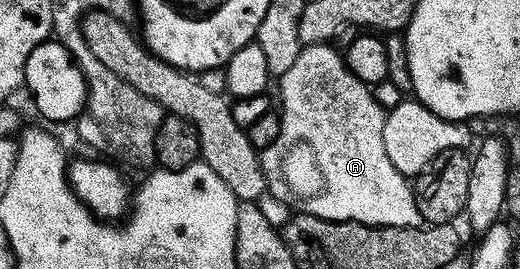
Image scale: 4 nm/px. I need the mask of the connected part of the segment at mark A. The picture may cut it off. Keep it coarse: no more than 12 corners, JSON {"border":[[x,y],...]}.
{"border":[[331,43],[278,78],[272,193],[330,221],[420,227],[372,86]]}

